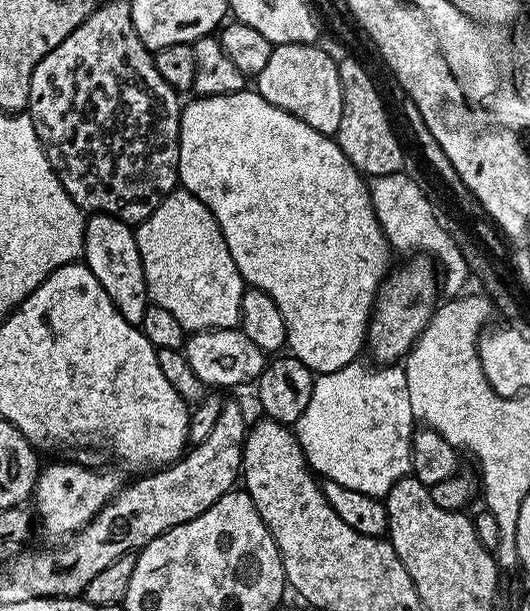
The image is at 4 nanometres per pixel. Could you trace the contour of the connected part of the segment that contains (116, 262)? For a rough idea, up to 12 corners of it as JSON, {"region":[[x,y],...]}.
{"region":[[84,222],[83,263],[110,302],[140,325],[149,306],[133,225]]}

